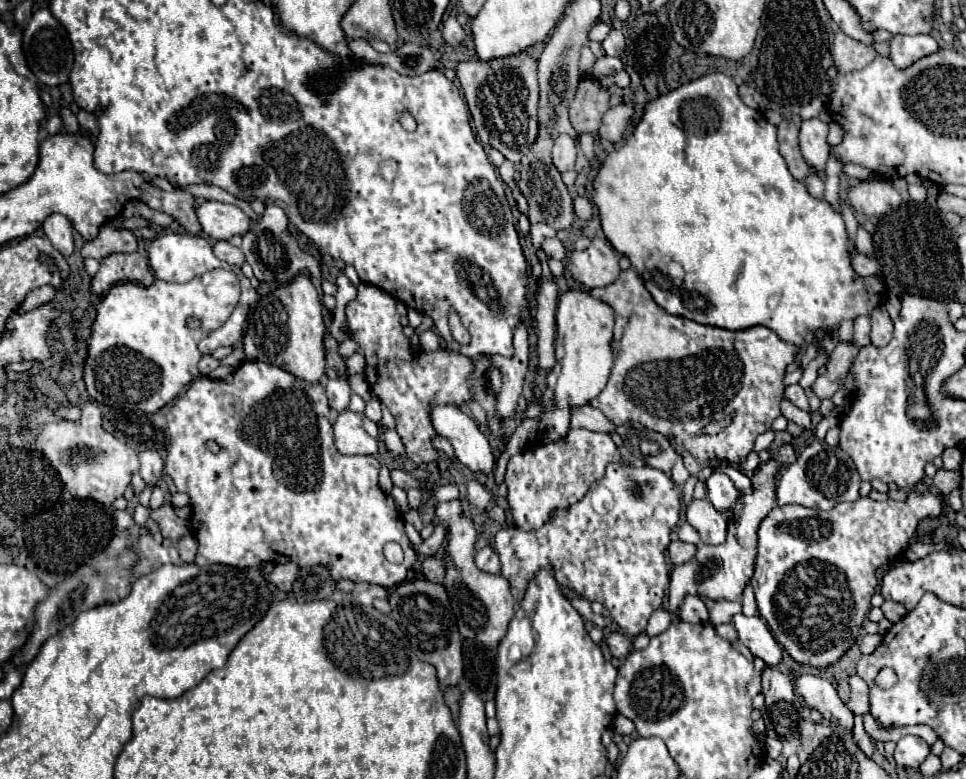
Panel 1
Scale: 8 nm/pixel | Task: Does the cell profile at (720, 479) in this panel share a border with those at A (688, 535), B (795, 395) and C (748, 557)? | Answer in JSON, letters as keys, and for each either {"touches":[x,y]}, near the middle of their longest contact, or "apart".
{"A":"apart","B":"apart","C":{"touches":[735,502]}}

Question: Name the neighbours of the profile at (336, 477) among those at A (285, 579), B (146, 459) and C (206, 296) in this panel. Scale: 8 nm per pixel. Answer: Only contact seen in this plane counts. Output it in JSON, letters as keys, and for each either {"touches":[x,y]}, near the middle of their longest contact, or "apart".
{"A":{"touches":[289,562]},"B":{"touches":[163,465]},"C":{"touches":[181,392]}}

